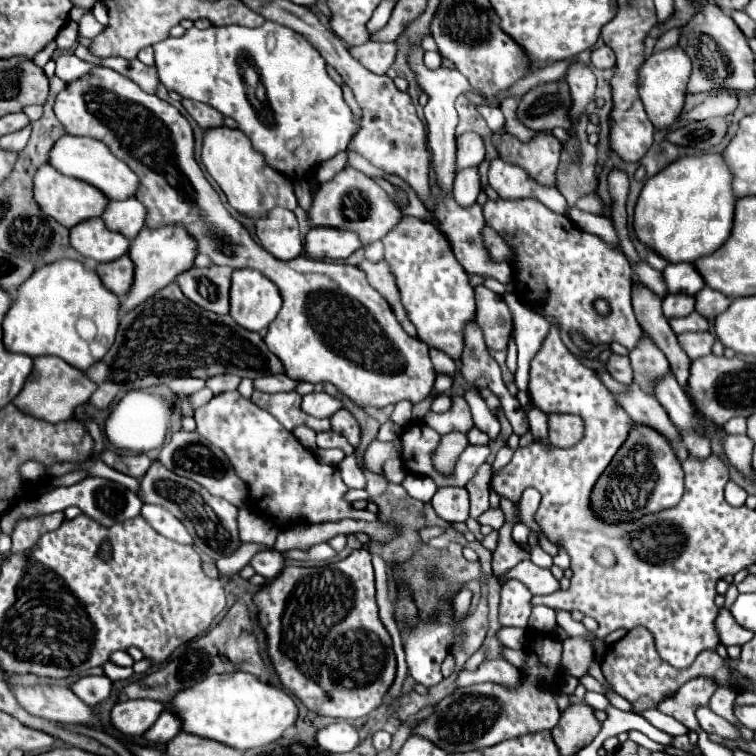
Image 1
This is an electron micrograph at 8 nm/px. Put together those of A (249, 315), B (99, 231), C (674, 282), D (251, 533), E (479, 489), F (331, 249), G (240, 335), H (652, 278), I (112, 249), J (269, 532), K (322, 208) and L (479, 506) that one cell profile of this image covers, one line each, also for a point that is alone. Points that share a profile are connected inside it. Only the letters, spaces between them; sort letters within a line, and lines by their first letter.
A
B I
C
D J
E L
F
G
H
K

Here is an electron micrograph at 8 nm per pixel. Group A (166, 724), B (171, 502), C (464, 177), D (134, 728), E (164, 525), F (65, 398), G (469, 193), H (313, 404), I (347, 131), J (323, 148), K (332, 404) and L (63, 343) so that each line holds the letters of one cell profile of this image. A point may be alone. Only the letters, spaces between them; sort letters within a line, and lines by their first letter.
A
B
C G
D
E
F
H K
I J
L

